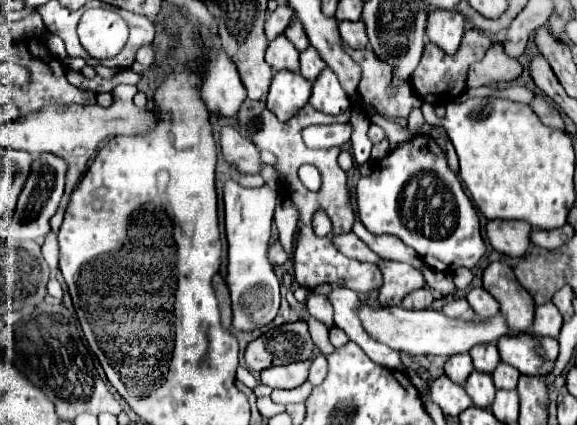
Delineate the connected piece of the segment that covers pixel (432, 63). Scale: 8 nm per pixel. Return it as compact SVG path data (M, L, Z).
M467 31L463 35L463 43L461 43L461 47L459 47L459 51L455 55L447 55L441 47L435 47L433 43L427 43L425 51L423 51L423 57L421 57L421 63L411 75L413 89L417 91L417 95L425 103L433 103L433 107L449 105L449 103L457 101L461 97L461 93L465 91L469 65L483 59L487 49L493 47L493 45L495 45L495 41L489 39L485 33L479 33L479 31Z

